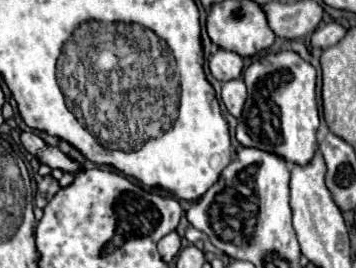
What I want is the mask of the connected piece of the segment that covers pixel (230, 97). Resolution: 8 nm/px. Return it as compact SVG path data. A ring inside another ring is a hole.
M232 79L232 81L222 83L222 101L224 101L226 109L234 117L240 117L244 101L246 101L246 85L244 85L244 81L242 79Z

